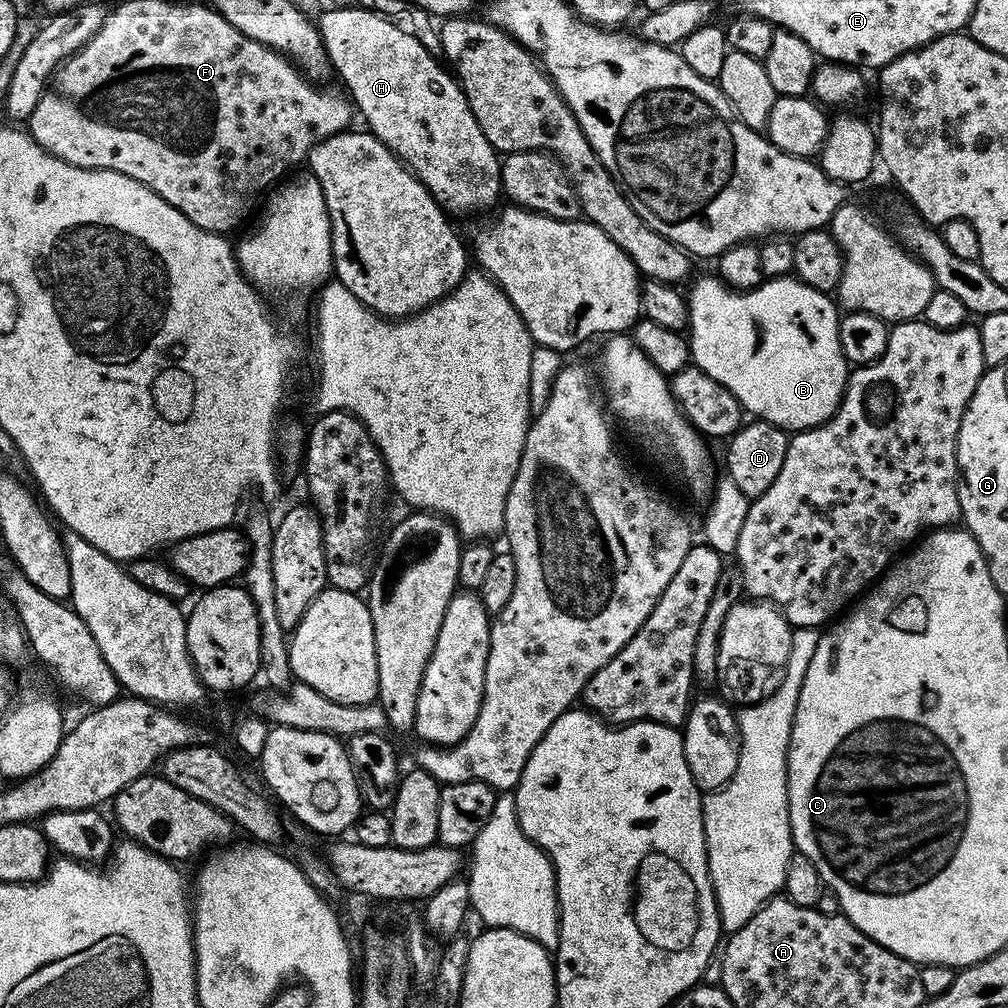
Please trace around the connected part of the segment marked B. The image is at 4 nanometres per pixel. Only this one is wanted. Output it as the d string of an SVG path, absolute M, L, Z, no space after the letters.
M712 276L702 277L686 296L691 363L710 374L714 382L722 382L738 398L745 413L757 420L765 420L792 434L825 424L838 410L850 371L838 338L841 313L837 301L829 293L814 290L792 276L765 279L759 288L748 292L735 291Z

